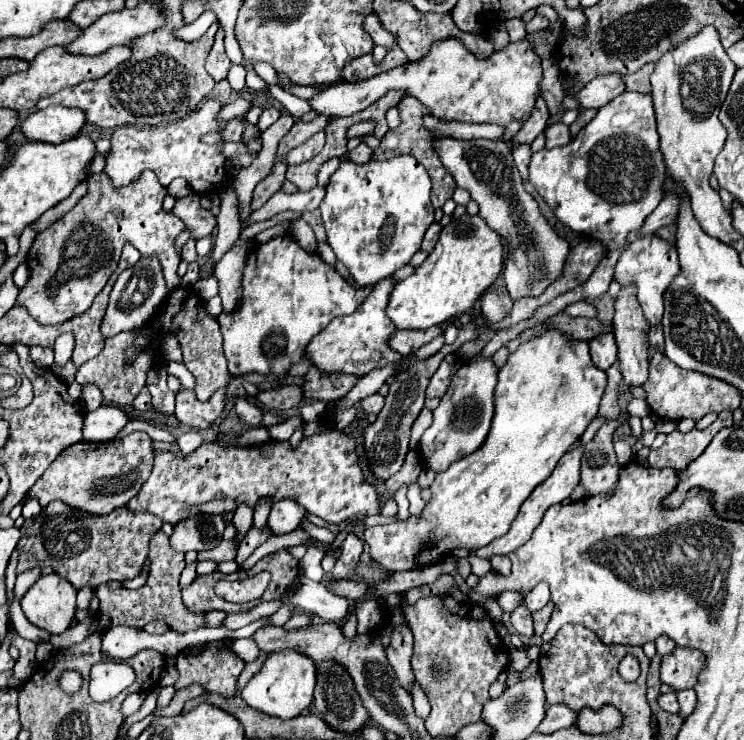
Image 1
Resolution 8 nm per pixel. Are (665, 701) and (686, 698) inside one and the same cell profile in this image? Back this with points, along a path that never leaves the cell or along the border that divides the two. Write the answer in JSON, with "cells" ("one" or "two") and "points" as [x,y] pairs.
{"cells":"two","points":[[675,691],[677,701],[679,704],[678,714]]}

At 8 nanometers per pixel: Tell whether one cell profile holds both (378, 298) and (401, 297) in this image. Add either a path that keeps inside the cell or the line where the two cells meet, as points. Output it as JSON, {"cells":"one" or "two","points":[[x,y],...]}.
{"cells":"two","points":[[397,281],[396,287],[394,288],[394,291],[391,293],[390,301],[386,308],[388,318],[392,320],[397,329]]}

